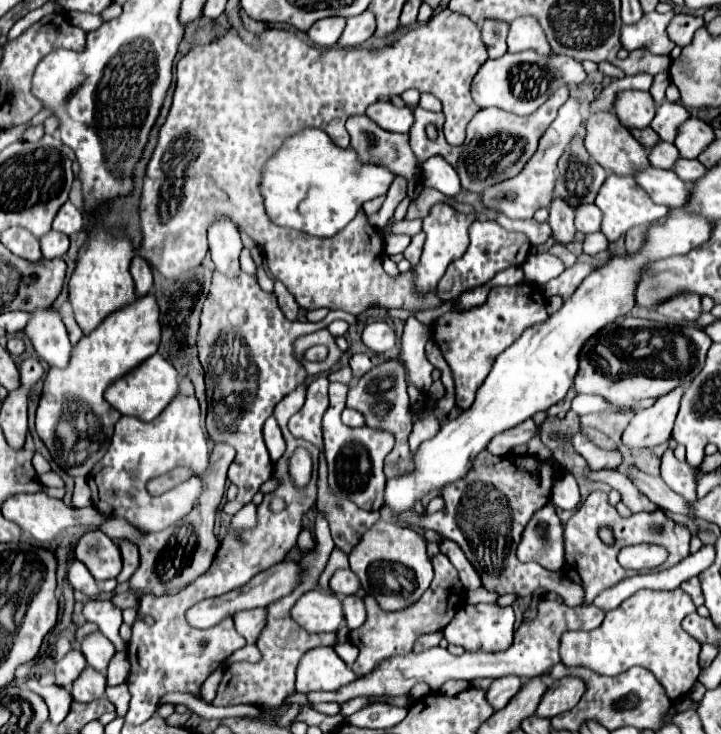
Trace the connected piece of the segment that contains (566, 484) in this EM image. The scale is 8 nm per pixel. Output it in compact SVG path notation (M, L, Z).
M564 474L562 478L558 478L558 482L552 488L552 496L550 502L562 510L574 510L580 502L580 492L578 492L578 484L576 478L570 474Z

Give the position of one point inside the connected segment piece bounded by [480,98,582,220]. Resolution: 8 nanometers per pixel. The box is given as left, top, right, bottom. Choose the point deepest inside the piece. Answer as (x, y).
(519, 198)

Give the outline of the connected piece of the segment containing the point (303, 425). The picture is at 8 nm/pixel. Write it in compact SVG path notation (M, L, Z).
M322 374L310 386L302 410L290 418L290 432L322 448L322 416L328 408L328 378Z

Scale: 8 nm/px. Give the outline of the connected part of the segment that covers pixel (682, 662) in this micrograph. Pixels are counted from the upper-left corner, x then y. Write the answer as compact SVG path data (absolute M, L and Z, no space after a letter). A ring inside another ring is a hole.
M642 590L622 602L618 608L606 612L604 622L590 632L566 632L560 642L560 658L568 668L584 666L596 674L616 676L632 666L660 672L660 684L670 700L686 696L700 674L698 654L700 644L682 628L682 620L696 612L690 596L676 590Z

